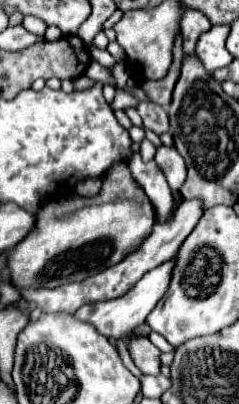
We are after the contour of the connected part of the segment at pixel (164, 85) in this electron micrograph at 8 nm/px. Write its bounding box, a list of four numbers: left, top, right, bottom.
[142,36,184,108]

